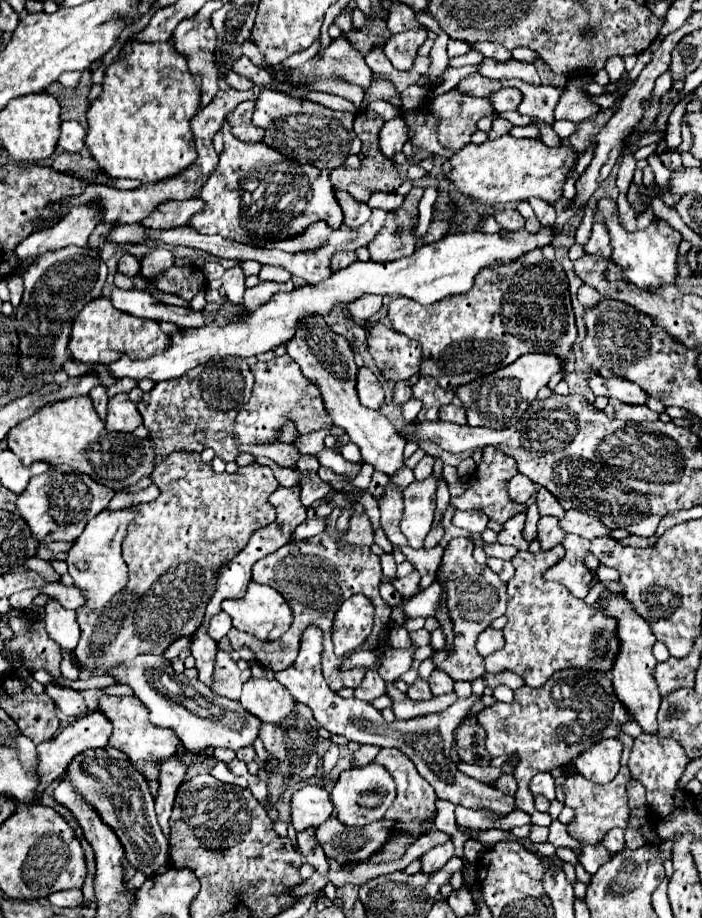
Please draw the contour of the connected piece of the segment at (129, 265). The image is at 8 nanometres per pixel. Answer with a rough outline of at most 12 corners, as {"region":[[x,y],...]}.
{"region":[[124,254],[118,260],[118,272],[126,276],[136,276],[140,262]]}

